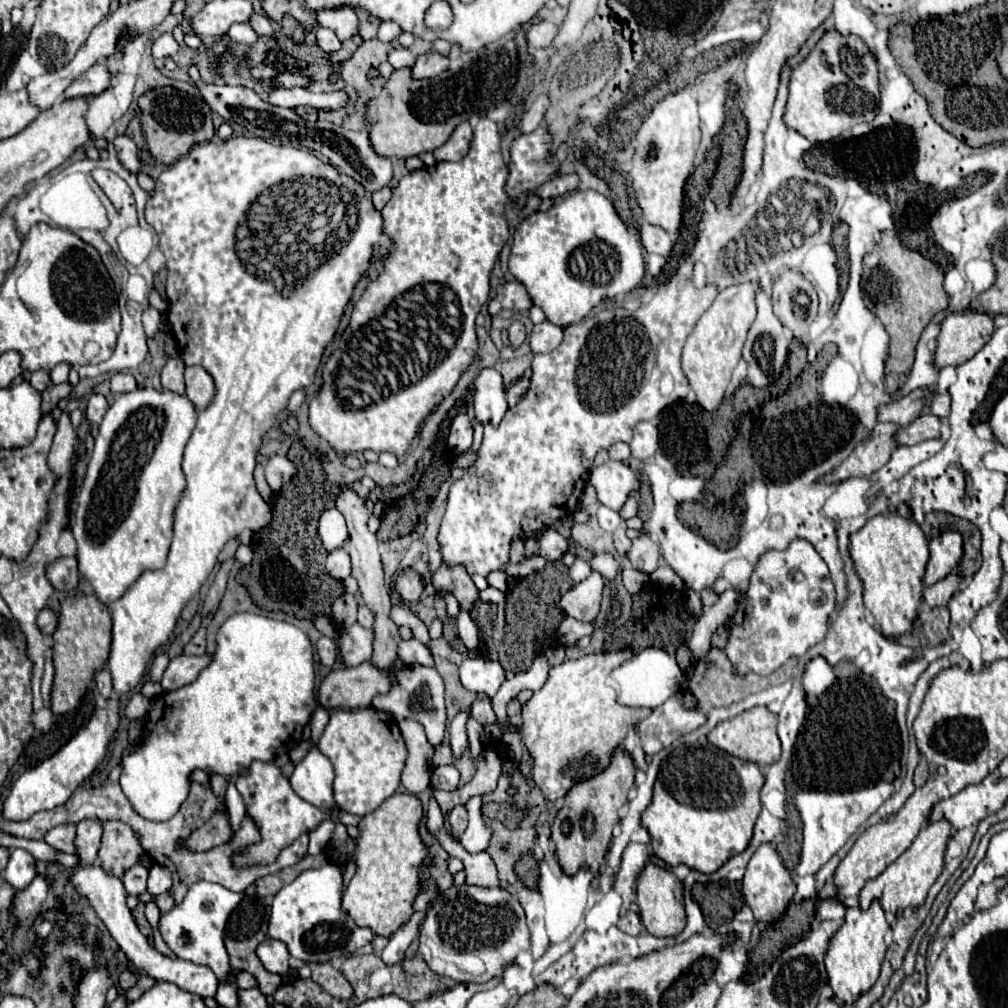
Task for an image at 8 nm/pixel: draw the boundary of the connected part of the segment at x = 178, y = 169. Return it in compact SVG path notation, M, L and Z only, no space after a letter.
M237 136L237 138L227 138L219 144L205 142L205 144L193 146L187 156L179 158L175 164L171 164L167 170L163 170L159 174L159 178L155 180L153 196L147 200L147 206L145 206L145 220L159 234L159 248L163 250L163 254L167 258L167 302L169 302L167 320L169 320L173 336L179 344L179 354L181 354L185 364L199 364L213 376L215 386L217 386L217 394L211 400L211 404L203 412L199 412L197 426L195 426L193 436L191 436L191 440L185 448L183 476L187 480L187 486L185 486L181 500L177 502L177 508L175 508L173 542L171 542L167 564L161 570L145 570L127 588L127 592L119 600L113 602L113 608L111 608L113 644L111 644L111 654L109 654L107 666L111 668L113 688L115 688L117 694L129 692L131 688L135 688L141 682L145 668L149 666L155 650L169 640L169 634L175 630L175 622L177 622L183 606L193 596L199 594L199 588L209 578L211 570L217 564L217 556L227 546L227 542L231 538L235 538L237 534L241 534L245 528L261 530L263 526L269 524L271 506L261 498L257 484L253 480L255 456L257 456L257 450L261 446L261 438L275 424L275 416L281 410L287 408L291 394L295 390L301 390L301 388L307 388L307 386L313 384L313 380L317 376L317 368L319 368L321 358L323 358L323 350L331 344L331 340L333 340L333 336L339 328L339 322L345 314L345 308L351 300L353 288L361 280L361 276L367 272L367 268L371 266L373 256L385 258L385 256L389 256L389 252L393 252L393 240L389 240L389 236L385 236L385 232L383 232L383 216L381 216L379 210L373 208L371 198L367 198L365 188L361 188L361 184L357 184L357 180L337 172L337 168L319 160L315 154L311 154L307 150L299 150L299 148L283 146L283 144L273 144L273 142L267 142L263 138L255 138L255 136L249 136L249 138Z

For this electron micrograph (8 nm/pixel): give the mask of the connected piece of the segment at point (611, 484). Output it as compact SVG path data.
M607 460L599 468L591 470L589 484L595 486L601 504L619 512L629 496L639 490L639 474L623 462Z

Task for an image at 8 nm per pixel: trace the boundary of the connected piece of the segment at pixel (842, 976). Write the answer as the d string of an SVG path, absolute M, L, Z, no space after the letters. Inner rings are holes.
M873 902L867 912L861 912L857 906L847 910L845 924L841 930L829 940L829 948L825 954L825 968L829 974L829 984L843 1004L855 1004L861 994L865 994L881 972L881 960L885 960L885 934L889 924L885 922L883 908L879 902Z

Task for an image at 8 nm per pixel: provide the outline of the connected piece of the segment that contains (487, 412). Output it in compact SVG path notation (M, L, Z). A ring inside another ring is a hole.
M483 368L473 382L475 396L475 418L479 422L499 424L507 412L507 396L503 386L503 376L495 368Z

